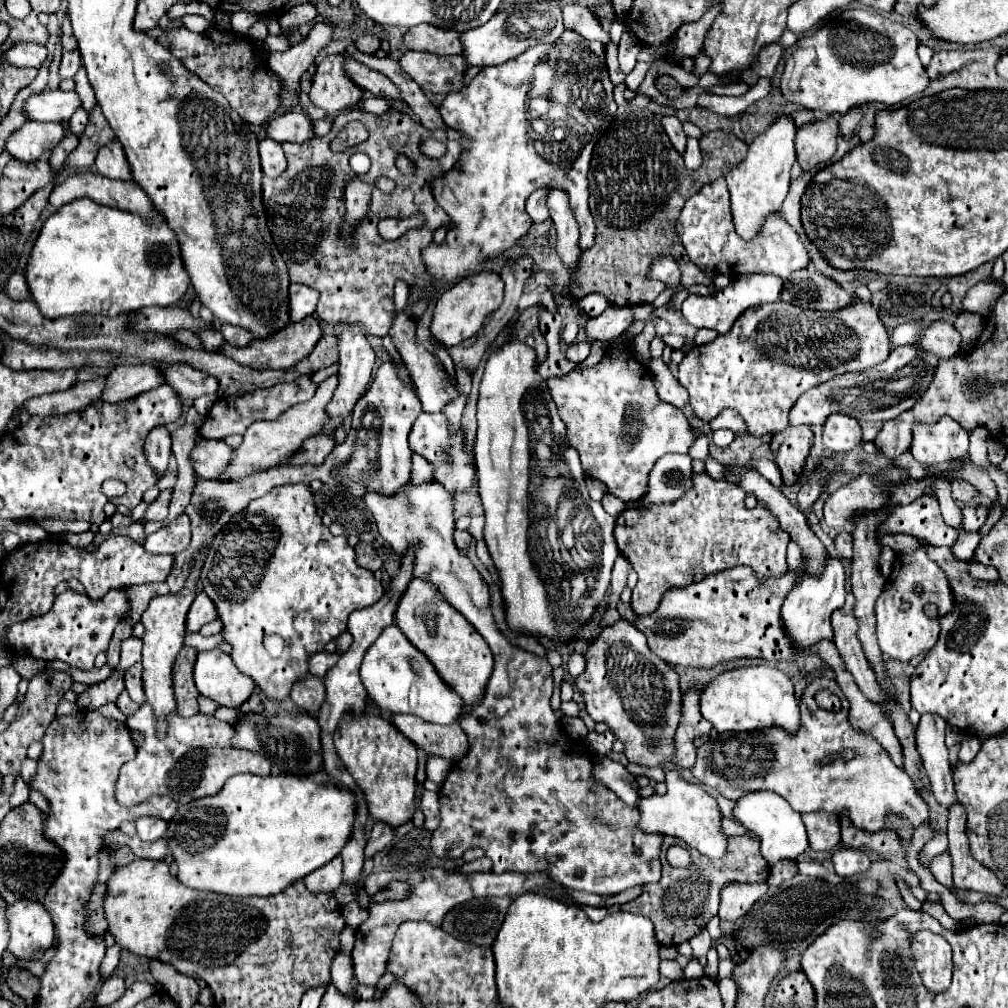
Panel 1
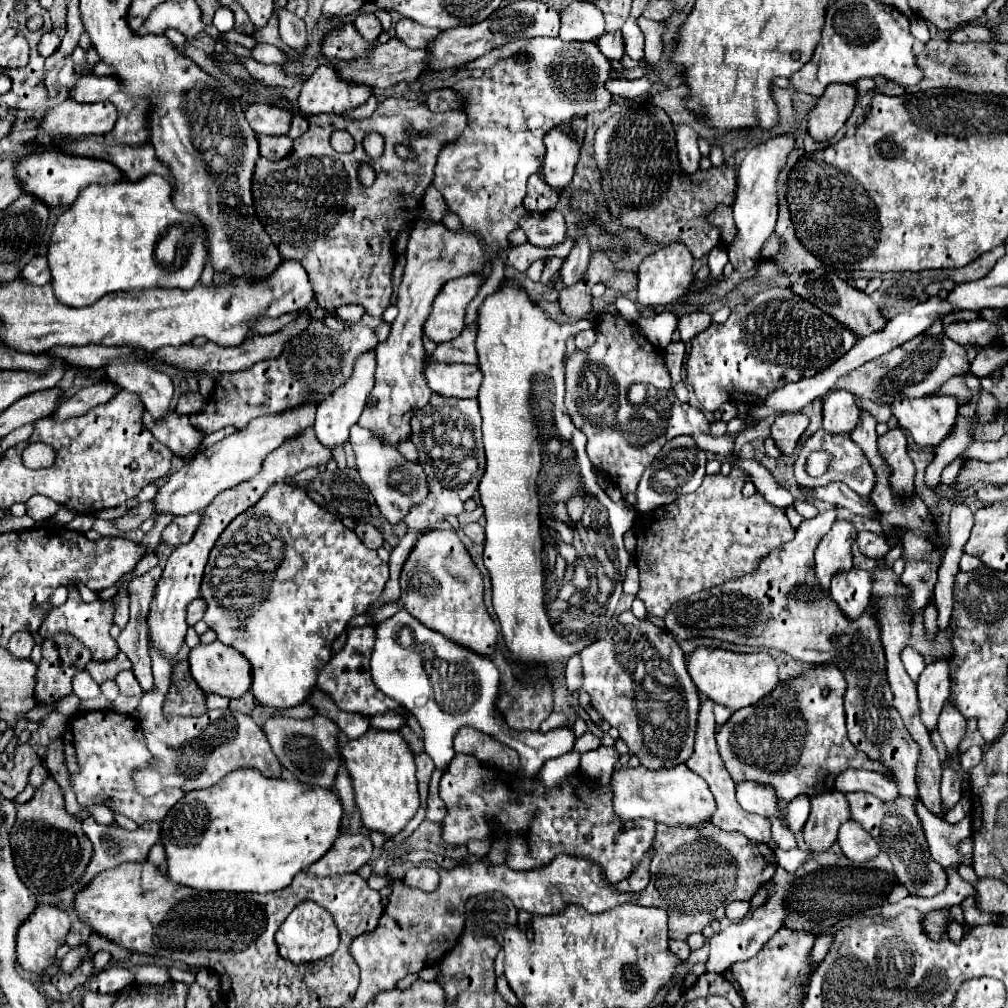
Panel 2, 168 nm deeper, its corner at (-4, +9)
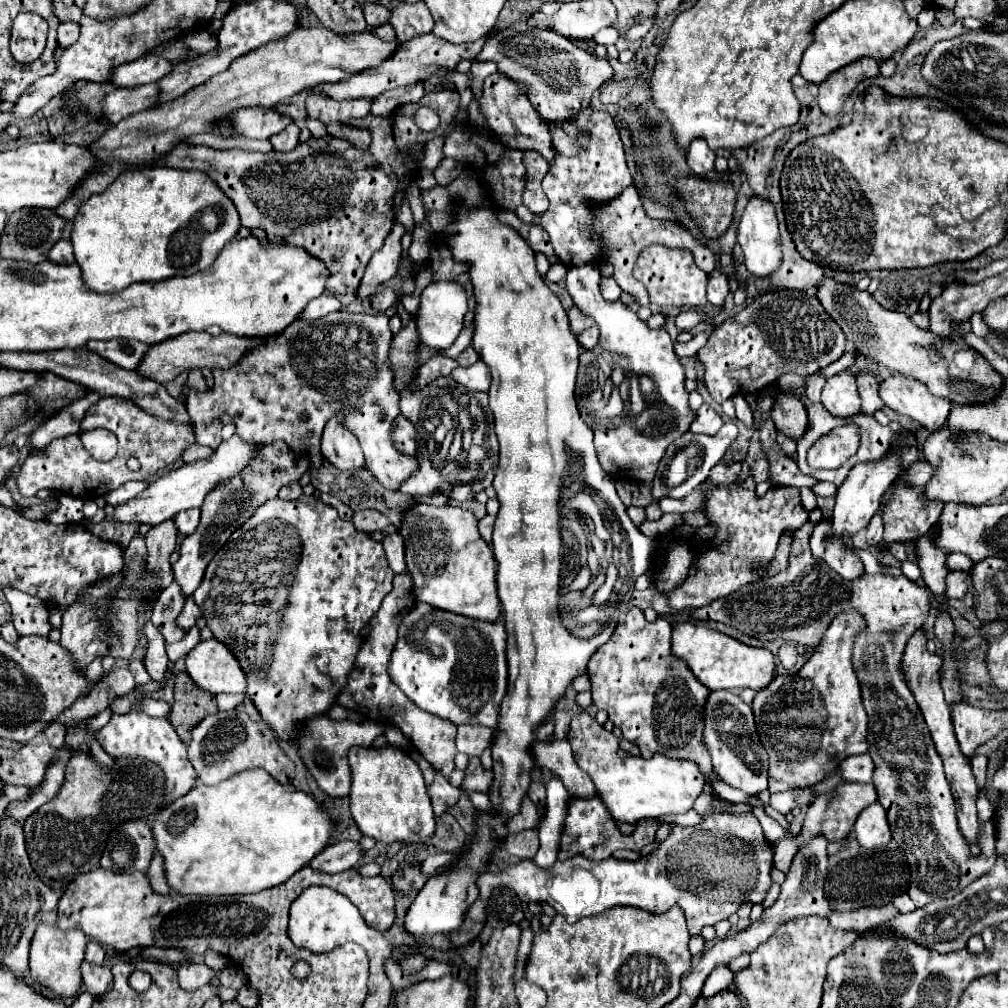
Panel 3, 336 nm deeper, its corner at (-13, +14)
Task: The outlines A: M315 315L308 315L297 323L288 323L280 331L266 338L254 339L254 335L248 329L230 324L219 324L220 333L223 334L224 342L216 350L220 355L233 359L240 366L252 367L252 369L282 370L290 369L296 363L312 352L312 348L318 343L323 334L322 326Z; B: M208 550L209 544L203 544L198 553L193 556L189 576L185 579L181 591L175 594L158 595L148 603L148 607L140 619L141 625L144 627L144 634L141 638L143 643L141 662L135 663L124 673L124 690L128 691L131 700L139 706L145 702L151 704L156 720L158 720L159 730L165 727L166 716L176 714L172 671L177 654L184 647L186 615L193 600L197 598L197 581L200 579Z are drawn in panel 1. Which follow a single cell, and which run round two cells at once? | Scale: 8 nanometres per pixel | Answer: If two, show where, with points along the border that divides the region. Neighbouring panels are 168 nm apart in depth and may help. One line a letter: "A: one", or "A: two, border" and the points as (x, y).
A: two, border (253, 337), (244, 346), (236, 346), (229, 342), (224, 342)
B: two, border (141, 662), (141, 680), (146, 701)

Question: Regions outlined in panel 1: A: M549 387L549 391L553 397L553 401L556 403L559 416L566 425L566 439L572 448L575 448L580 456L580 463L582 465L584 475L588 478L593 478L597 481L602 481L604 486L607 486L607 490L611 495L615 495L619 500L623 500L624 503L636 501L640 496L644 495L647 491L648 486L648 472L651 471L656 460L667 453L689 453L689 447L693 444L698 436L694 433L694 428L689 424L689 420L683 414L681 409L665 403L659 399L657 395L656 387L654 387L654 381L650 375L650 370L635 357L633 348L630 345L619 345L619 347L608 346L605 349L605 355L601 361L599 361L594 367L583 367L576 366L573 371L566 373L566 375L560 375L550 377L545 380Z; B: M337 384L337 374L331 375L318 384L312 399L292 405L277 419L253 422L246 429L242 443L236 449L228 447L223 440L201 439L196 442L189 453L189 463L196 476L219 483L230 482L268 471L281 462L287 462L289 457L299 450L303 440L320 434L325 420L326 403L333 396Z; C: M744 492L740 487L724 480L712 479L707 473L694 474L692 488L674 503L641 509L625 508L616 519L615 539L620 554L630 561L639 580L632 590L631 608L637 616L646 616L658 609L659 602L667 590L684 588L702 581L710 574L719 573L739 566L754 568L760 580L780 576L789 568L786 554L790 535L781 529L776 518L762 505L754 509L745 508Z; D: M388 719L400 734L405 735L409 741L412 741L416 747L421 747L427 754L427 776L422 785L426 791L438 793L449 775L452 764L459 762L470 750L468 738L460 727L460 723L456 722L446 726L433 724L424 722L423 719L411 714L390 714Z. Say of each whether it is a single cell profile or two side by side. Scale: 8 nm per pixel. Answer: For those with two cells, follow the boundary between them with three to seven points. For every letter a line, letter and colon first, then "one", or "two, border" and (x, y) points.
A: one
B: two, border (232, 449), (230, 460), (213, 479)
C: one
D: two, border (428, 756), (430, 754), (439, 754), (452, 763)

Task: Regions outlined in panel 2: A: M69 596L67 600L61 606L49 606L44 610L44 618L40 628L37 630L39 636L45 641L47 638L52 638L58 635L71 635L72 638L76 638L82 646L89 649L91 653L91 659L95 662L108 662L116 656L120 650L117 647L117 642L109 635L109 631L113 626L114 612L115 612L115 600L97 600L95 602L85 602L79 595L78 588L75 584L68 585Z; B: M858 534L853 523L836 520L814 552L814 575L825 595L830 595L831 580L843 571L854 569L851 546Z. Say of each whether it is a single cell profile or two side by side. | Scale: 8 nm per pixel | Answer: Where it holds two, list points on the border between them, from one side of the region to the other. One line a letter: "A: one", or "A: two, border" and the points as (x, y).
A: one
B: one

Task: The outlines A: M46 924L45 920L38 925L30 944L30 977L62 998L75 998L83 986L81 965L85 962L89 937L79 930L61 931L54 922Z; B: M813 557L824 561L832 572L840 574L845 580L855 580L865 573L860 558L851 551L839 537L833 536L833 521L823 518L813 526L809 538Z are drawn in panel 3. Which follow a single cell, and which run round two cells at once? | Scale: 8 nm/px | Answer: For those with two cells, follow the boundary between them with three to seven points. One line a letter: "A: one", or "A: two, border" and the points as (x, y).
A: one
B: one

